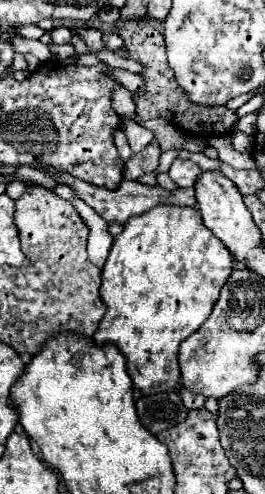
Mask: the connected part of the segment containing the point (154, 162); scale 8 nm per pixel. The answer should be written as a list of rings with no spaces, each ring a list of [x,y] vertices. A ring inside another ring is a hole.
[[[154,138],[140,154],[132,154],[124,168],[124,178],[138,180],[142,174],[150,174],[158,168],[158,158],[161,156],[161,149],[158,140]]]

